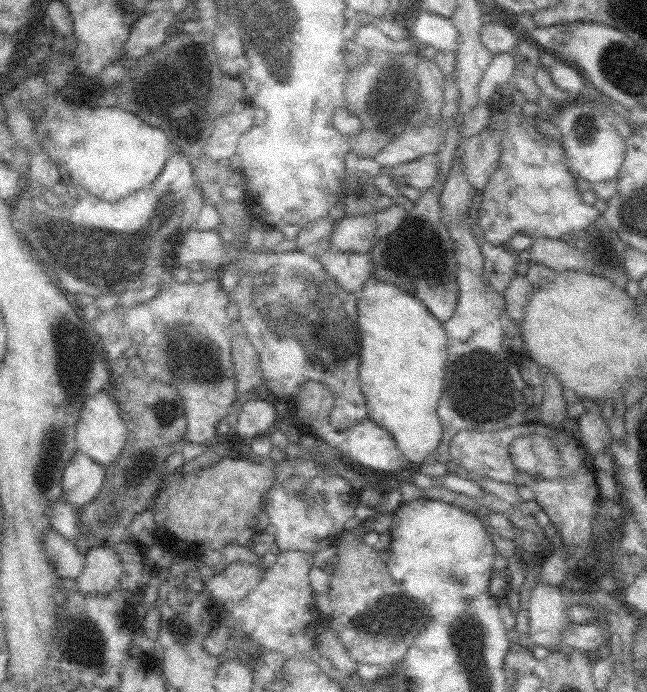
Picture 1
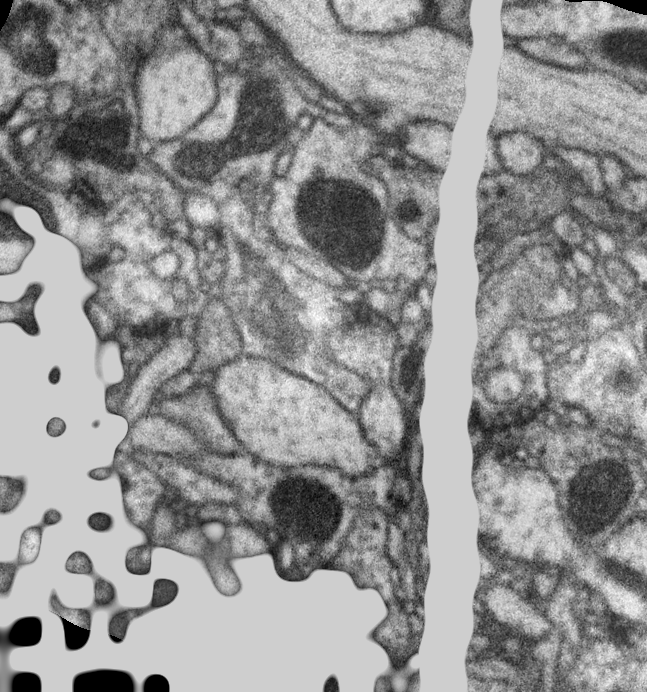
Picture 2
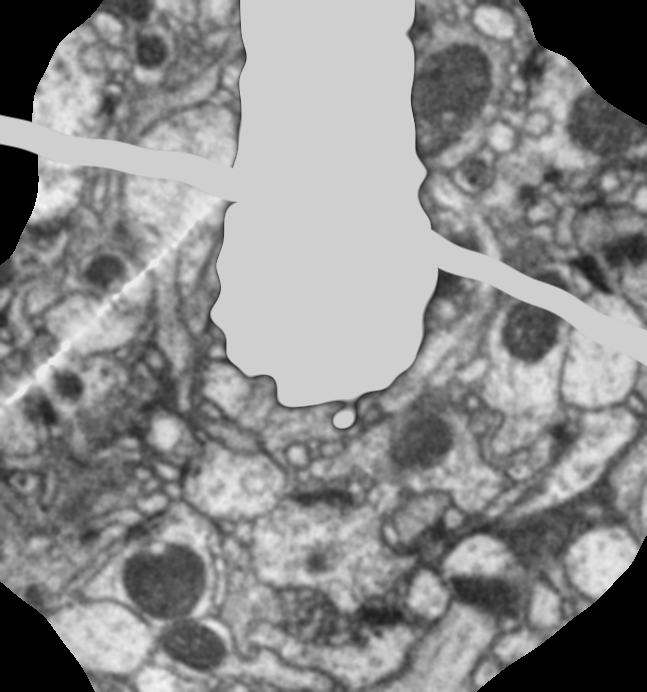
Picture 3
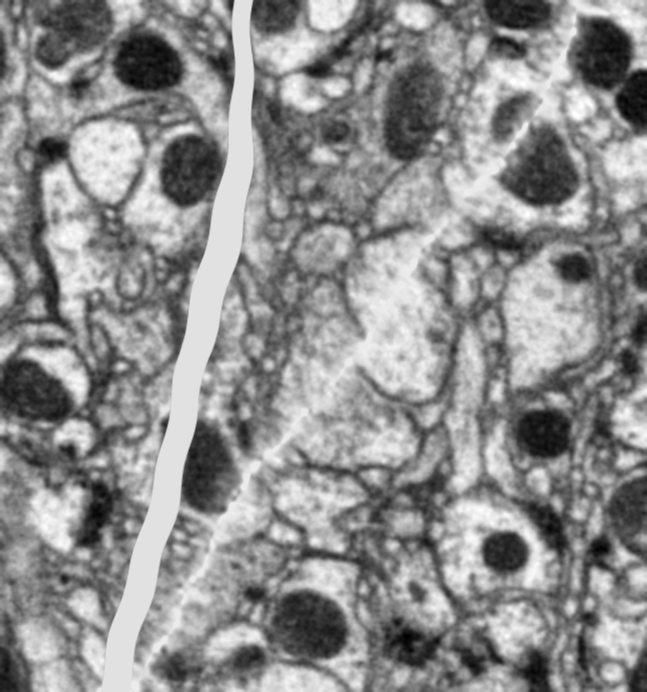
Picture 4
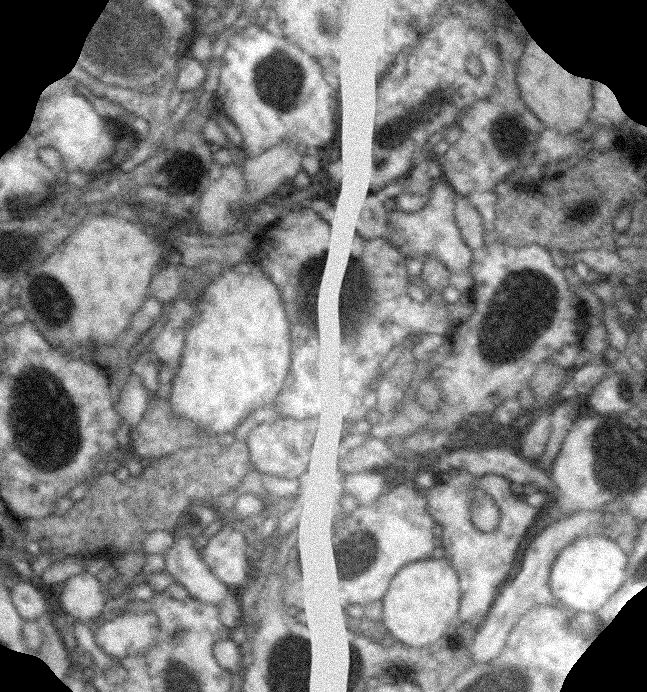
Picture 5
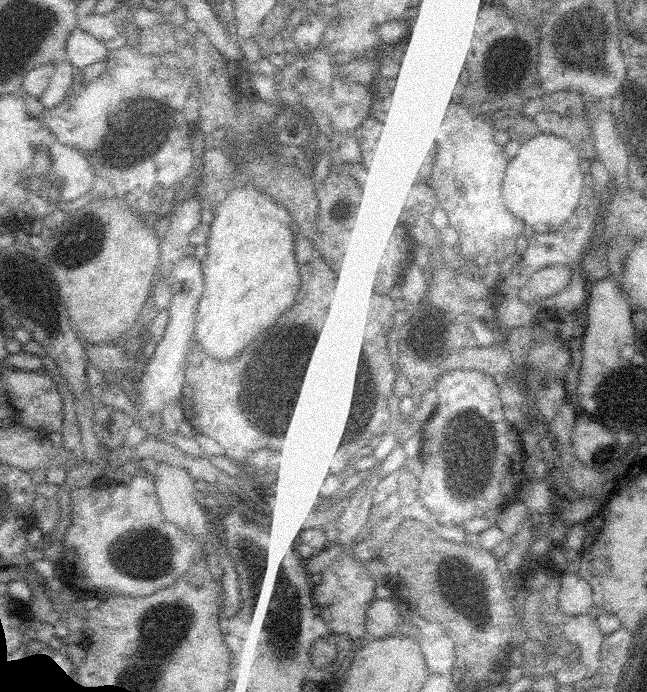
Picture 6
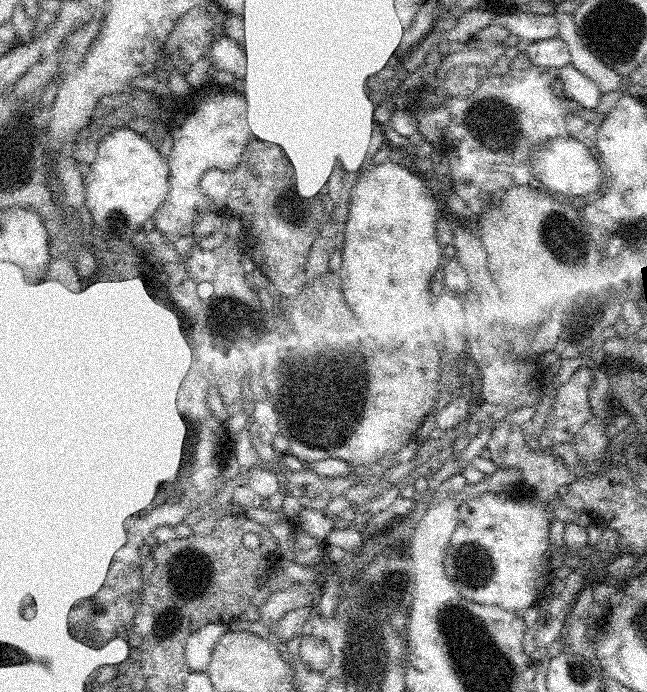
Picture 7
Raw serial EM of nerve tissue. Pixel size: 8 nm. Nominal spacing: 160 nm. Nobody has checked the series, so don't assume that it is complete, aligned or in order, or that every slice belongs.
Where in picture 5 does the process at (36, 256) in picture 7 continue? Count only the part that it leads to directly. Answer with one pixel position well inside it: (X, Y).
(587, 573)

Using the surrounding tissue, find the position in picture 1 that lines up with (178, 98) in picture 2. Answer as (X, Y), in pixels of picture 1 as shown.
(118, 162)

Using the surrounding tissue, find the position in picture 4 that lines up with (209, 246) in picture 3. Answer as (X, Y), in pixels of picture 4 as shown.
(492, 350)

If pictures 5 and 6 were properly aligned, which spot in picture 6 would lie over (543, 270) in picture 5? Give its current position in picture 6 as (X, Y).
(463, 519)

